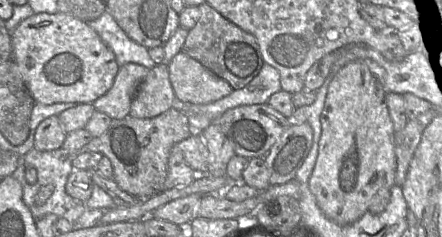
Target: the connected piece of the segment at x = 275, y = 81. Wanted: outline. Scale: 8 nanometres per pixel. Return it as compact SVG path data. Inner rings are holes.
M264 63L258 75L244 88L233 90L229 95L205 105L184 104L183 113L205 115L216 121L229 109L267 104L269 98L279 91L282 91L279 71Z

